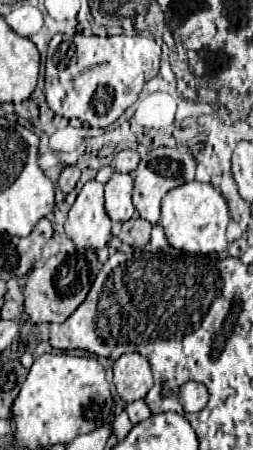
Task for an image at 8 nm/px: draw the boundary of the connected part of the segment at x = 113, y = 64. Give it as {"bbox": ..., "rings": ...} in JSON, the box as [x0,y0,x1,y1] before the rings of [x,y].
{"bbox":[45,35,161,127],"rings":[[[55,35],[47,51],[45,95],[47,105],[61,117],[87,121],[91,127],[109,127],[129,105],[133,105],[143,85],[159,73],[161,47],[145,35]]]}

